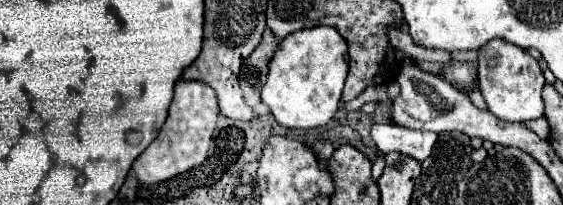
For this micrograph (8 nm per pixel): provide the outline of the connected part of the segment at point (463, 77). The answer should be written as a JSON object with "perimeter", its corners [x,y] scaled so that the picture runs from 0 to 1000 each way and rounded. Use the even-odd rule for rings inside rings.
{"perimeter":[[[803,298],[796,327],[789,327],[789,385],[796,385],[799,405],[810,405],[824,444],[835,444],[838,405],[845,395],[845,317]]]}

